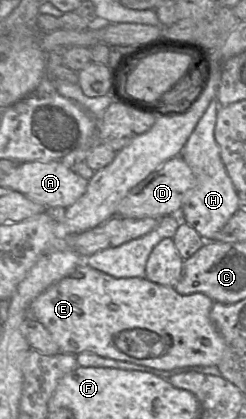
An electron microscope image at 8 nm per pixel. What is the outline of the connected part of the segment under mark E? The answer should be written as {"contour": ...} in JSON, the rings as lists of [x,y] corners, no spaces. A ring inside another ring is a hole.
{"contour":[[[79,265],[69,275],[52,284],[40,293],[31,302],[29,310],[50,332],[52,338],[60,349],[59,353],[77,355],[84,351],[91,351],[103,357],[129,361],[159,370],[172,370],[186,366],[217,366],[220,362],[224,353],[224,340],[211,320],[211,309],[213,304],[214,301],[203,293],[182,295],[178,293],[174,287],[152,282],[146,277],[116,278],[90,267],[89,265]]]}

